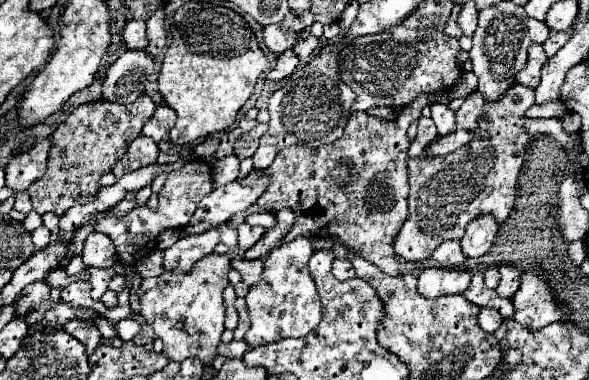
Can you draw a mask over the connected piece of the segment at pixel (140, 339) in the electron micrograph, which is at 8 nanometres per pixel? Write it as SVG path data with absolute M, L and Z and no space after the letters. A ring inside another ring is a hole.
M135 313L133 319L137 320L141 324L140 333L134 337L134 343L136 345L146 345L146 343L152 343L156 339L156 335L152 333L152 327L147 321L139 314Z

